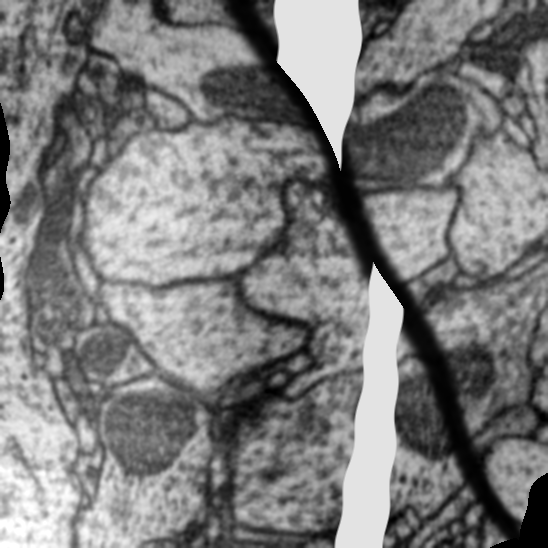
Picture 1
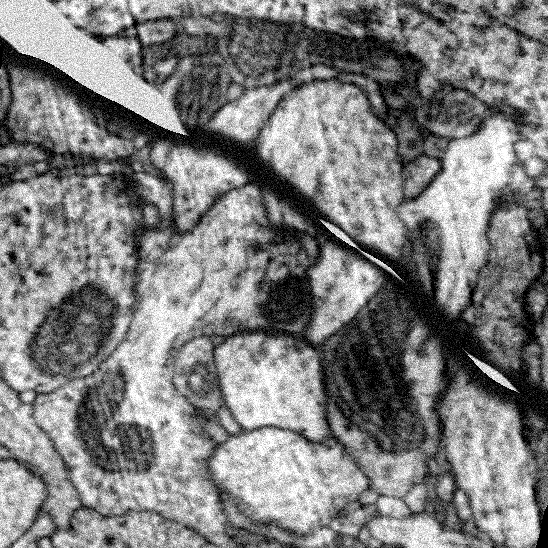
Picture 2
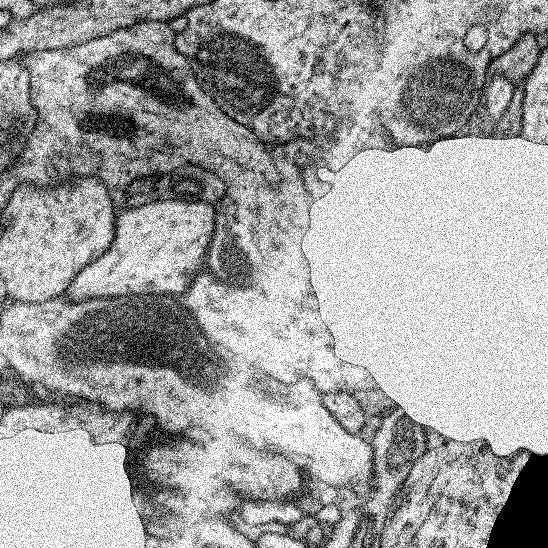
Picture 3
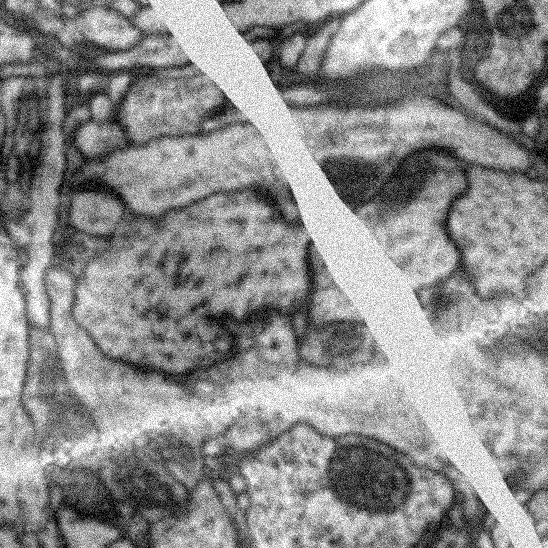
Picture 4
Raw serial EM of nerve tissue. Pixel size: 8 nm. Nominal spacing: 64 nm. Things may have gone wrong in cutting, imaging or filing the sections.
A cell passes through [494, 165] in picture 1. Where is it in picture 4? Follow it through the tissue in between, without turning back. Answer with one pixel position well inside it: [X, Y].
[504, 226]

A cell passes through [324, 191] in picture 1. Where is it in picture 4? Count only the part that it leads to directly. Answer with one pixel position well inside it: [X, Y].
[496, 375]

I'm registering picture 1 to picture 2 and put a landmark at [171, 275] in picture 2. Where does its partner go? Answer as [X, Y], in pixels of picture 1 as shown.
[342, 333]

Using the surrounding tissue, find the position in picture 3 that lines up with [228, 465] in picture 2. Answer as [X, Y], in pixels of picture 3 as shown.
[89, 199]

